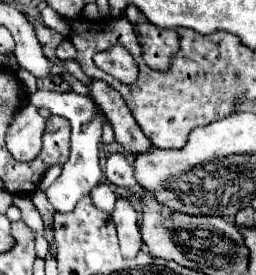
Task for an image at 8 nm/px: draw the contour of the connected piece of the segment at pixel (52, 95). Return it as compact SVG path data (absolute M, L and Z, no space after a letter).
M37 91L29 97L29 101L35 107L47 107L53 115L61 115L67 117L71 123L71 155L69 161L63 165L63 173L61 177L49 187L45 189L47 201L55 207L55 211L59 213L67 213L73 211L77 201L87 195L95 185L99 185L101 179L101 167L99 167L99 145L101 145L101 129L103 129L103 115L97 111L95 103L85 97L85 95L77 95L73 91L69 93L55 93L55 91Z

